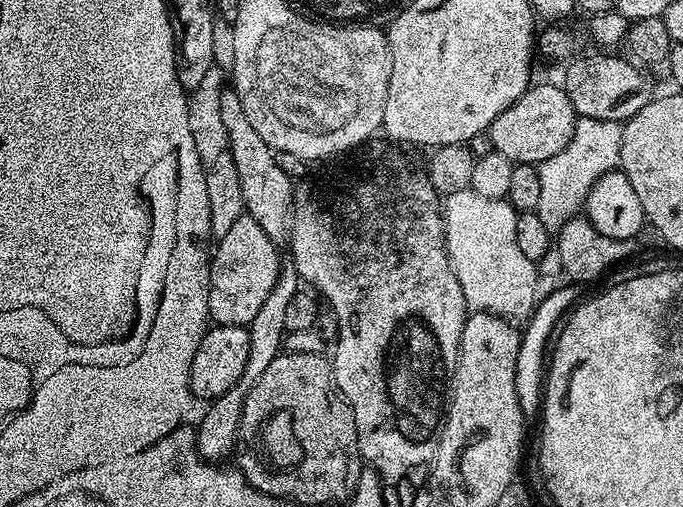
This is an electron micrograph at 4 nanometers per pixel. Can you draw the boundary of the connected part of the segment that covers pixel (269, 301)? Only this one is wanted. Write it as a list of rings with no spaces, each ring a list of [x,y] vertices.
[[[291,264],[283,265],[279,272],[278,281],[275,282],[274,288],[270,290],[269,297],[266,298],[266,302],[262,304],[261,309],[258,310],[258,313],[255,314],[247,327],[250,334],[250,353],[246,360],[246,369],[242,372],[242,377],[238,378],[238,382],[226,394],[211,401],[211,404],[207,407],[209,409],[205,412],[200,424],[198,423],[197,425],[196,450],[205,460],[218,462],[233,453],[235,443],[239,437],[246,395],[254,388],[260,376],[268,369],[268,365],[272,363],[272,360],[281,353],[287,333],[285,326],[287,304],[299,290],[300,279],[296,268]]]

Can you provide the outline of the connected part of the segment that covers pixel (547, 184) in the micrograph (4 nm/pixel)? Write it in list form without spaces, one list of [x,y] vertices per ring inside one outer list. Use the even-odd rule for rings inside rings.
[[[577,119],[574,134],[570,142],[566,142],[566,150],[562,150],[562,154],[554,154],[554,158],[546,158],[546,162],[536,168],[538,182],[541,183],[536,212],[542,226],[550,234],[559,232],[562,225],[579,213],[589,190],[598,178],[620,168],[623,129],[623,123],[619,120]]]

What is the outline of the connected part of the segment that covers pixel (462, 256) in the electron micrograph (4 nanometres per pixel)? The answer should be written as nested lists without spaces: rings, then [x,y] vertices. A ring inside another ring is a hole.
[[[470,187],[443,197],[442,215],[448,257],[469,309],[503,316],[513,322],[531,316],[538,303],[538,268],[518,246],[516,209],[507,199],[482,198],[482,194]]]

